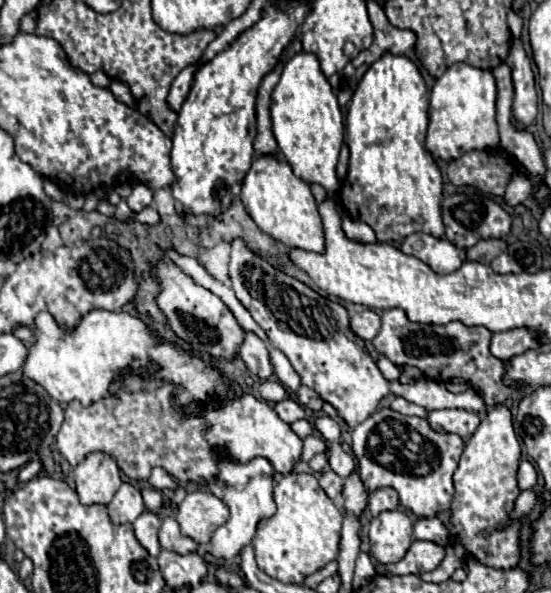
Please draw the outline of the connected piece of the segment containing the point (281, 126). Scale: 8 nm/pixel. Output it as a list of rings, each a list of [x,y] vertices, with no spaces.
[[[298,52],[286,62],[280,82],[272,92],[270,114],[280,154],[292,166],[294,174],[304,182],[316,182],[334,192],[338,188],[336,162],[344,142],[344,120],[330,82],[312,52]]]

